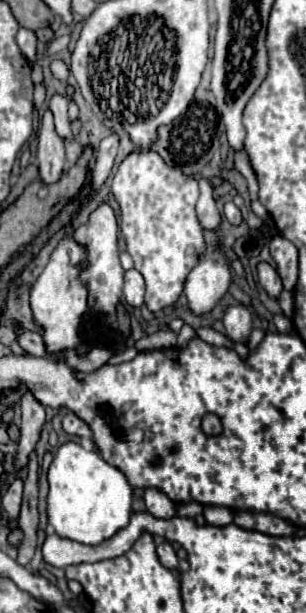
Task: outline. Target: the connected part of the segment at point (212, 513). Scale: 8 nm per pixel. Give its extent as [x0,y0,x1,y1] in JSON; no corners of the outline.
[203,506,234,526]

